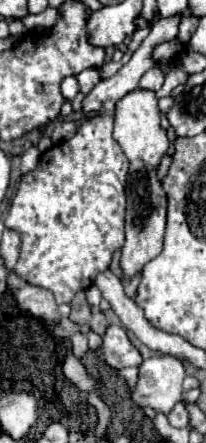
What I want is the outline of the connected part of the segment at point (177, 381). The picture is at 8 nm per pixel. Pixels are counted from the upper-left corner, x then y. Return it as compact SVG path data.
M155 356L143 360L139 366L139 382L133 392L137 406L149 406L167 414L177 402L183 400L183 362L175 356Z

